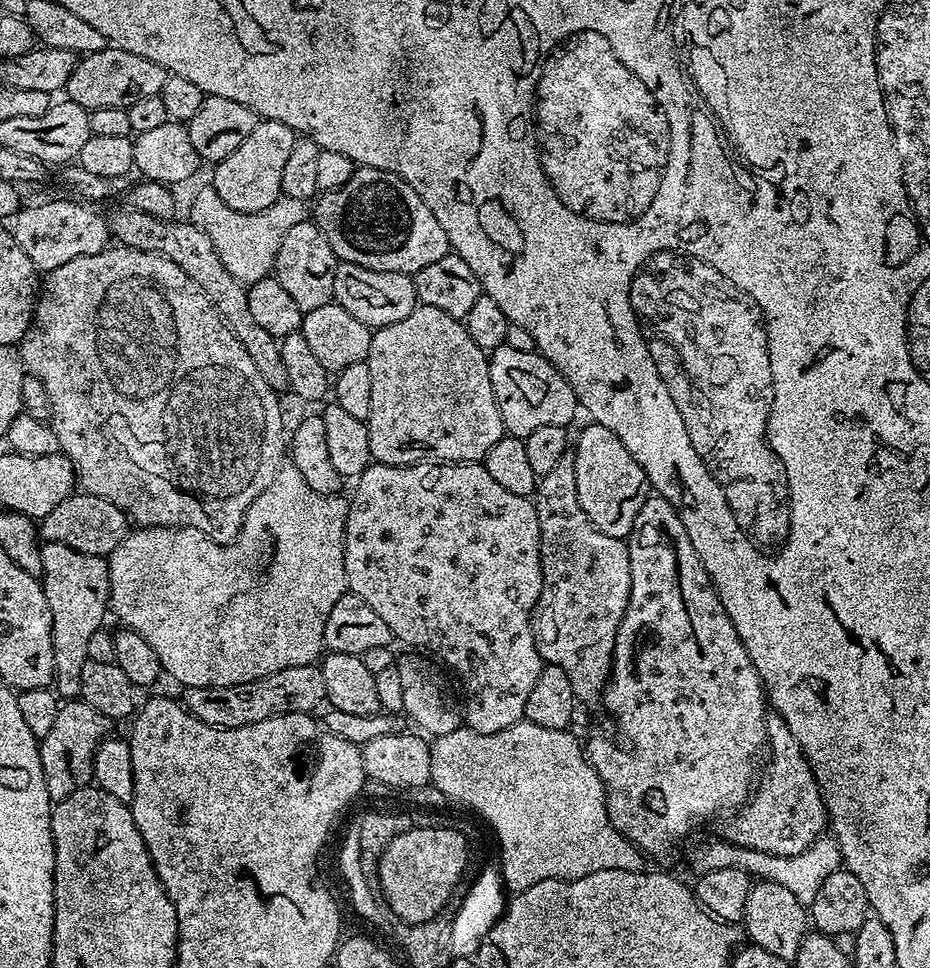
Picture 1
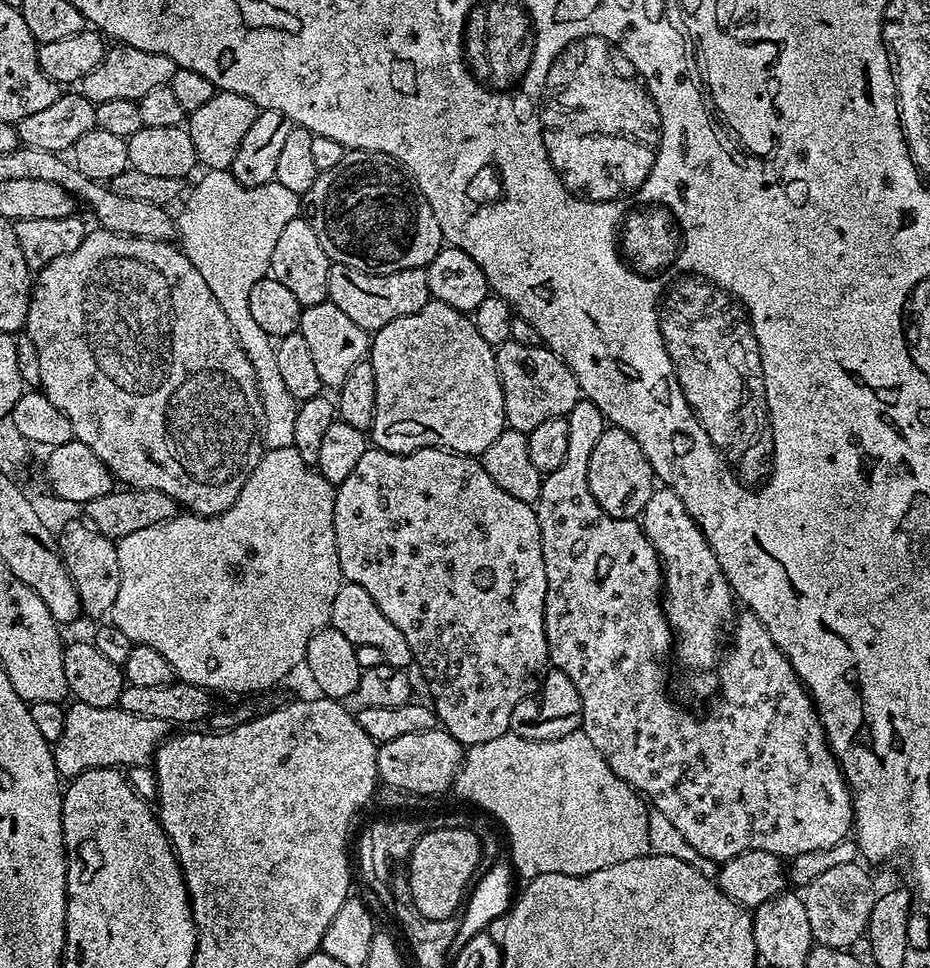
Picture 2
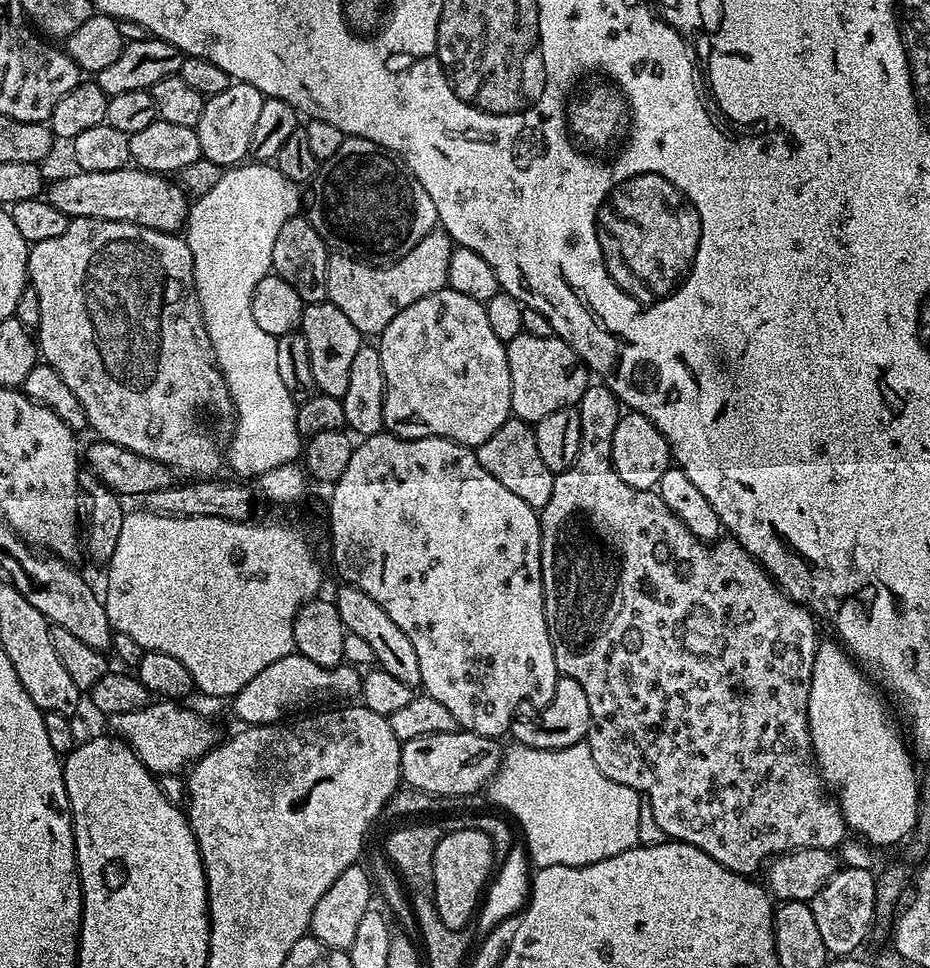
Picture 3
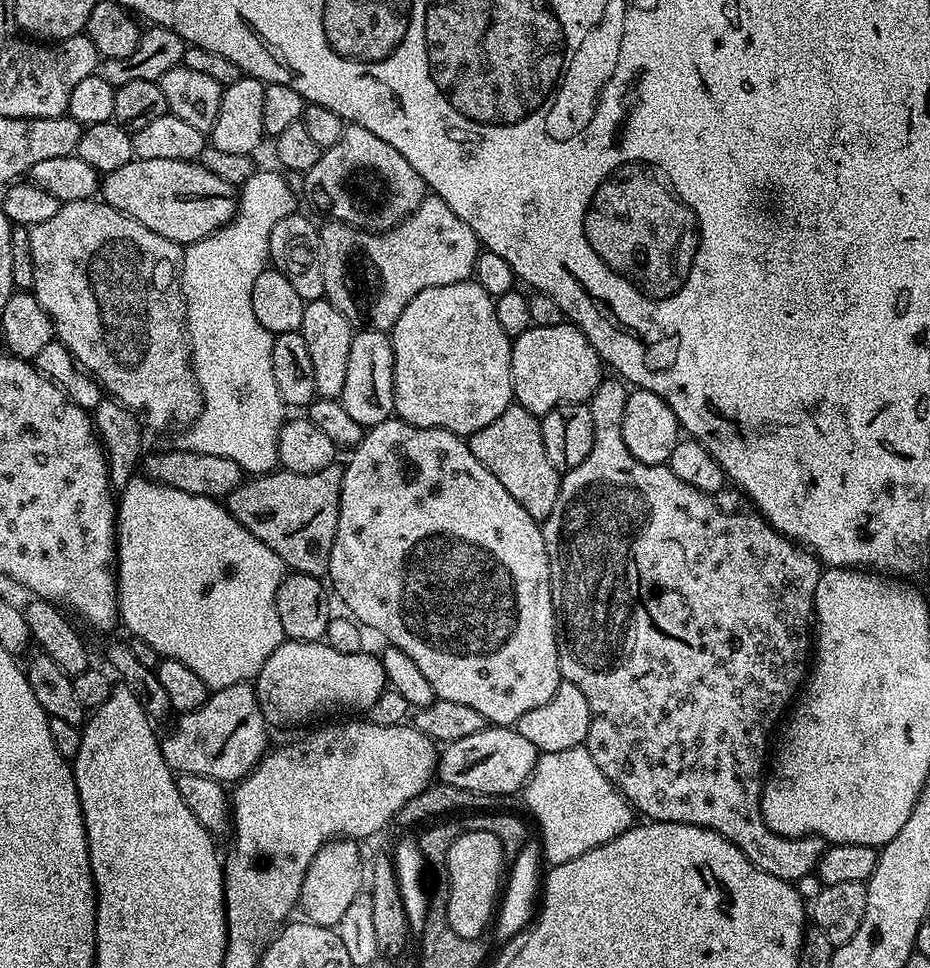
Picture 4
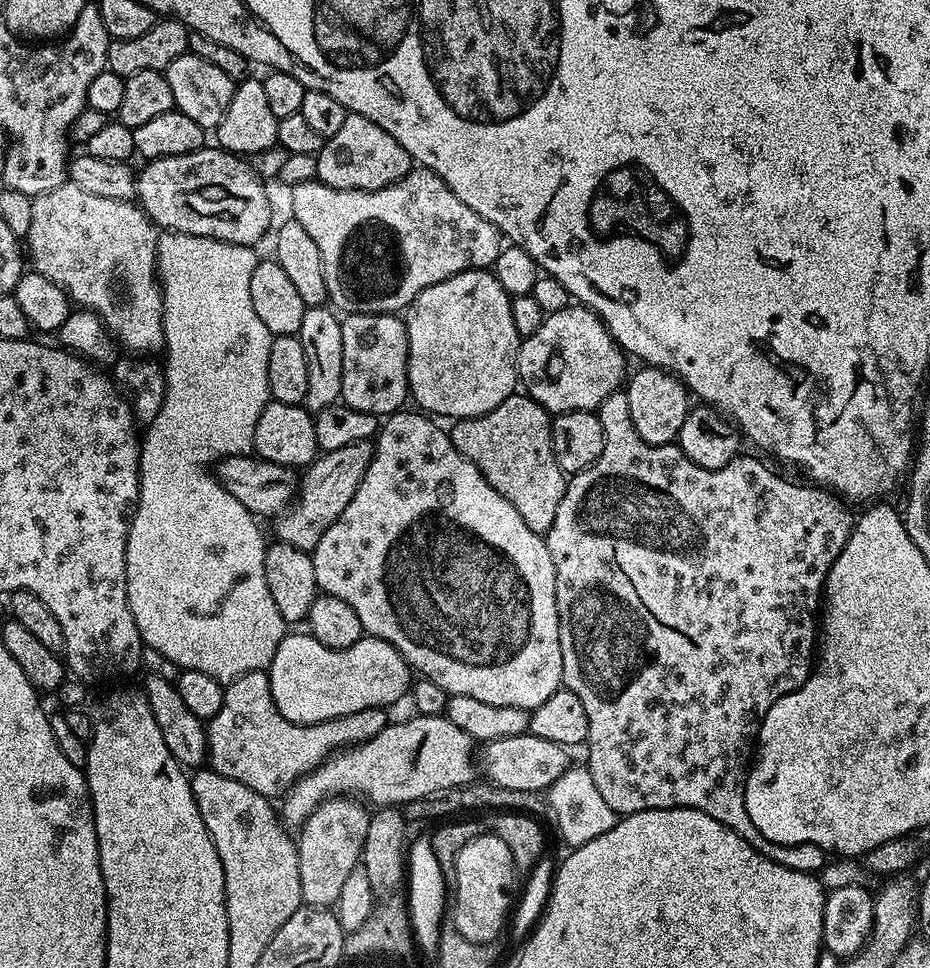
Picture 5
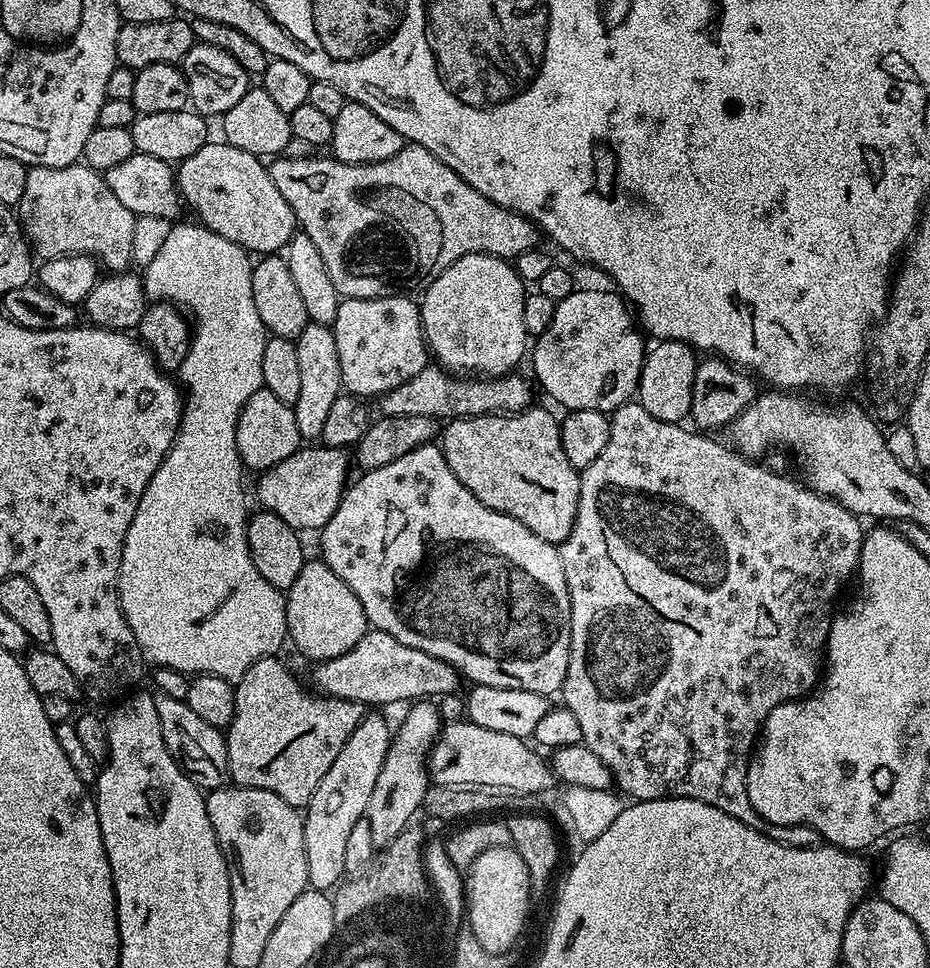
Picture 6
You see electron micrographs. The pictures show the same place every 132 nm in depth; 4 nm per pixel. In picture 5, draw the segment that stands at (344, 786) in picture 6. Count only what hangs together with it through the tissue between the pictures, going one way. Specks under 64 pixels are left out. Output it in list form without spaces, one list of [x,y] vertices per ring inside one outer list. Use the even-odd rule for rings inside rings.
[[[329,798],[316,807],[304,821],[299,829],[300,836],[298,832],[296,849],[300,859],[305,905],[328,908],[336,904],[346,878],[361,863],[369,815],[369,809],[359,799]]]

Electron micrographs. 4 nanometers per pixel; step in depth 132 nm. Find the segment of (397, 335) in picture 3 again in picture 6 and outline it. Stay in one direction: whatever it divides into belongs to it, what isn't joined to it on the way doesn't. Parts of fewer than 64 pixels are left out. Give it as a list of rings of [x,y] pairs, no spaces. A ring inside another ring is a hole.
[[[466,254],[446,266],[446,270],[423,289],[422,295],[424,300],[421,299],[419,305],[424,341],[439,367],[453,374],[491,378],[509,375],[523,356],[525,359],[530,348],[530,337],[522,318],[526,285],[509,261],[490,254]]]

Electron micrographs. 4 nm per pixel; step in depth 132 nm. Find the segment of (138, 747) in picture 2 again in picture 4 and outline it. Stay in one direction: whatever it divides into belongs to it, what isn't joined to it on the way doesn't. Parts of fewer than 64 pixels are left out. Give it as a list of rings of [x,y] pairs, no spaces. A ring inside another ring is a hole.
[[[251,683],[217,688],[198,710],[179,713],[172,733],[160,741],[162,758],[173,773],[189,772],[221,782],[239,782],[269,751],[270,726],[258,706],[256,689]]]

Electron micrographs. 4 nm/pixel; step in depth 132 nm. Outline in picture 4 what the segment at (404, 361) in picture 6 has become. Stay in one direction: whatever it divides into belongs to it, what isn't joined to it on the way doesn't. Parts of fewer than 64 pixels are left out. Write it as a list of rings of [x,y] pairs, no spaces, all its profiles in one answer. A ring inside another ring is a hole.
[[[365,327],[353,335],[350,359],[346,361],[346,386],[338,397],[340,404],[365,429],[373,428],[394,416],[394,350],[387,331]]]

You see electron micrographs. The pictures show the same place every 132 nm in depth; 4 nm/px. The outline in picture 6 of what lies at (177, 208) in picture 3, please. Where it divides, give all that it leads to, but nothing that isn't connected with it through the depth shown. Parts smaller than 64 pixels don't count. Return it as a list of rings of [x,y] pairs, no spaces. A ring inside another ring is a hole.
[[[209,142],[198,150],[198,154],[190,154],[190,158],[179,161],[175,169],[176,187],[185,205],[196,211],[195,219],[214,234],[234,242],[252,254],[276,254],[287,249],[289,242],[298,231],[296,215],[290,210],[290,202],[282,198],[278,186],[270,178],[265,161],[246,150],[238,150],[238,146],[230,146],[223,142]]]

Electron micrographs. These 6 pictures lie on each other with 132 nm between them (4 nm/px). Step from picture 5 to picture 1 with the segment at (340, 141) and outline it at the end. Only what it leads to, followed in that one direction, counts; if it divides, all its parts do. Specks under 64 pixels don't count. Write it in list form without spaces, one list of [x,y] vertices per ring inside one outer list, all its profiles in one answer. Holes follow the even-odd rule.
[[[357,167],[356,172],[348,182],[343,183],[342,186],[338,186],[336,190],[319,193],[314,200],[314,222],[322,230],[326,242],[330,242],[330,250],[334,250],[337,261],[345,264],[357,264],[366,270],[415,274],[418,270],[422,270],[422,266],[431,266],[433,262],[438,262],[438,258],[449,255],[450,252],[446,230],[442,230],[438,218],[434,218],[434,214],[430,214],[430,206],[426,206],[426,202],[422,202],[422,198],[414,190],[414,186],[407,184],[398,174],[387,172],[386,170],[378,170],[377,168]]]

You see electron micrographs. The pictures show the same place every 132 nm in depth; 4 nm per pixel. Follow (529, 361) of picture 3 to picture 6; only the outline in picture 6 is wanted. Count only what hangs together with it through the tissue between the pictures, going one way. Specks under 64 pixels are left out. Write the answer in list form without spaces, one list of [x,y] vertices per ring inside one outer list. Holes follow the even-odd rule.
[[[583,288],[556,301],[550,326],[546,326],[544,333],[535,337],[531,345],[532,372],[536,375],[535,383],[540,383],[545,394],[561,404],[561,409],[570,412],[598,410],[611,414],[618,406],[629,403],[637,395],[646,355],[645,337],[638,327],[633,309],[619,291],[603,292],[600,288]]]

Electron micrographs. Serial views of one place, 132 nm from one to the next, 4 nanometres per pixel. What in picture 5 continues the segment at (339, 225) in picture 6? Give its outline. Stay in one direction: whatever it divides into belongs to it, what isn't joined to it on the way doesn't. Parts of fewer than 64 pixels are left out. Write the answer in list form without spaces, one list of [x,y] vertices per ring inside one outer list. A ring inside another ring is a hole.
[[[419,166],[413,167],[412,171],[406,173],[398,182],[373,192],[338,190],[334,186],[326,186],[321,180],[309,178],[309,180],[304,180],[301,184],[293,186],[290,216],[291,219],[296,220],[305,228],[306,234],[310,234],[310,238],[314,238],[314,243],[318,245],[318,254],[322,254],[322,270],[326,274],[326,290],[328,291],[331,307],[344,314],[353,312],[361,312],[362,314],[399,313],[401,310],[407,309],[408,305],[412,303],[412,299],[419,292],[442,282],[446,278],[450,278],[454,274],[465,272],[468,268],[491,269],[495,265],[502,247],[499,228],[495,228],[486,218],[482,218],[482,214],[470,210],[470,206],[466,206],[466,202],[462,202],[462,198],[458,198],[458,194],[454,194],[454,190],[450,190],[450,186],[441,176],[434,174],[428,168]]]

